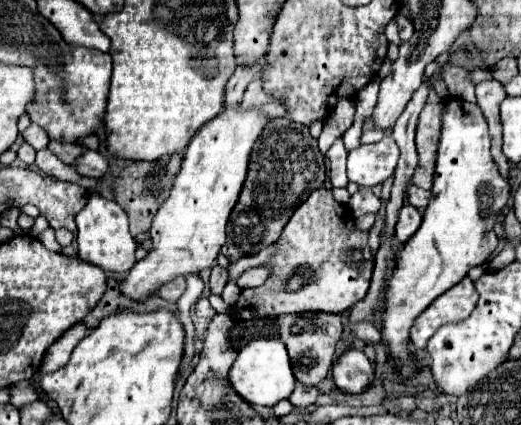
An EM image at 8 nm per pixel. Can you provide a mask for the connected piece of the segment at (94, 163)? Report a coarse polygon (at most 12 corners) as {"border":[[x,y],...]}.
{"border":[[83,152],[75,160],[79,176],[101,178],[109,168],[99,152]]}

